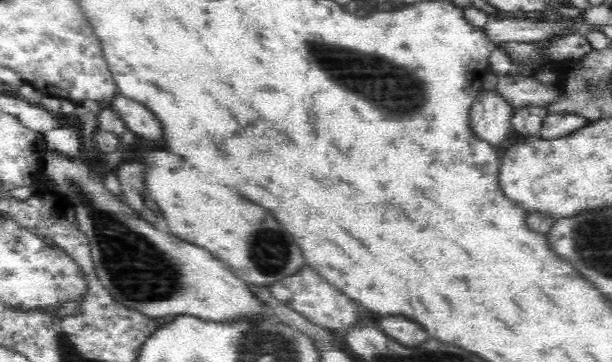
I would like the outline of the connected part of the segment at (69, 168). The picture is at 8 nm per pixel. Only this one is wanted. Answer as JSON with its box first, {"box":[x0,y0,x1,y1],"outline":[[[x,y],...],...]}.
{"box":[45,156,269,320],"outline":[[[47,156],[47,170],[45,178],[57,186],[57,192],[61,192],[69,202],[73,204],[79,226],[92,250],[92,259],[95,262],[97,276],[101,284],[111,292],[111,296],[125,305],[127,308],[135,309],[147,316],[169,316],[169,314],[193,314],[203,320],[232,320],[243,317],[261,317],[269,315],[263,302],[249,289],[250,285],[239,280],[231,268],[223,260],[215,260],[215,257],[201,247],[187,244],[185,240],[163,234],[166,230],[157,230],[155,226],[147,224],[145,219],[139,215],[129,204],[123,204],[115,200],[103,183],[103,174],[91,172],[89,166],[75,162],[71,156]]]}

